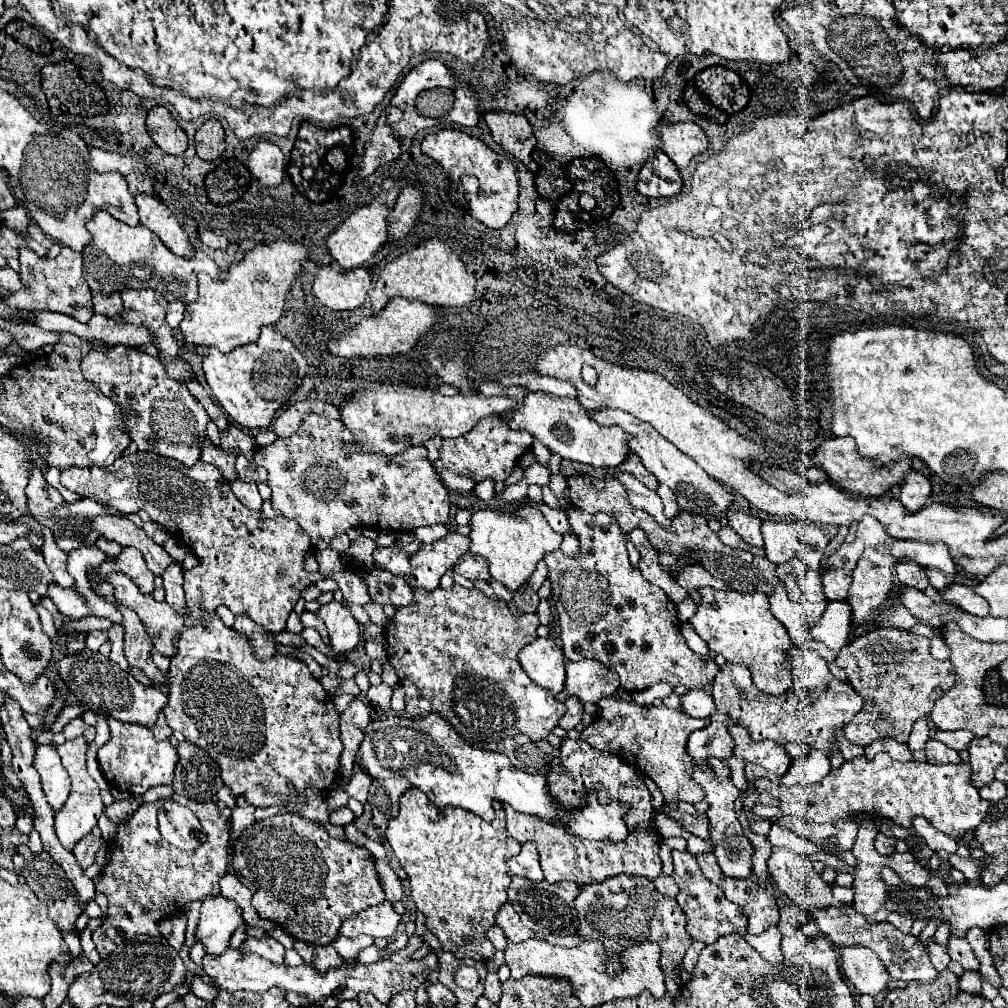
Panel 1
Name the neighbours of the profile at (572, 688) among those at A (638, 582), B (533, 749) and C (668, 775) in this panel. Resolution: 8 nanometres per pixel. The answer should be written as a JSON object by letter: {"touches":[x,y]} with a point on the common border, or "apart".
{"A":{"touches":[600,662]},"B":"apart","C":{"touches":[606,696]}}

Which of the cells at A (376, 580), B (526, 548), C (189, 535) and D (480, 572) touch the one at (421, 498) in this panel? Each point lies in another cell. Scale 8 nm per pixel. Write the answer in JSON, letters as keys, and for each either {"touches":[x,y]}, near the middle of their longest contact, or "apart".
{"A":"apart","B":"apart","C":{"touches":[302,528]},"D":"apart"}

